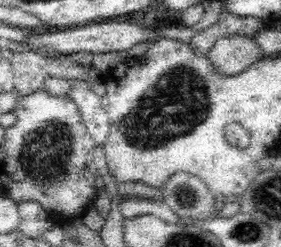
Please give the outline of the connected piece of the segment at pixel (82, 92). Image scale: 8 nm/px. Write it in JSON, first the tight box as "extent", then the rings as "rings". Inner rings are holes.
{"extent":[70,78,110,146],"rings":[[[72,78],[70,80],[70,98],[78,104],[82,120],[88,128],[88,134],[94,138],[94,146],[106,144],[106,136],[110,134],[110,118],[106,116],[106,110],[102,108],[102,96],[96,96],[90,86],[92,82]]]}

